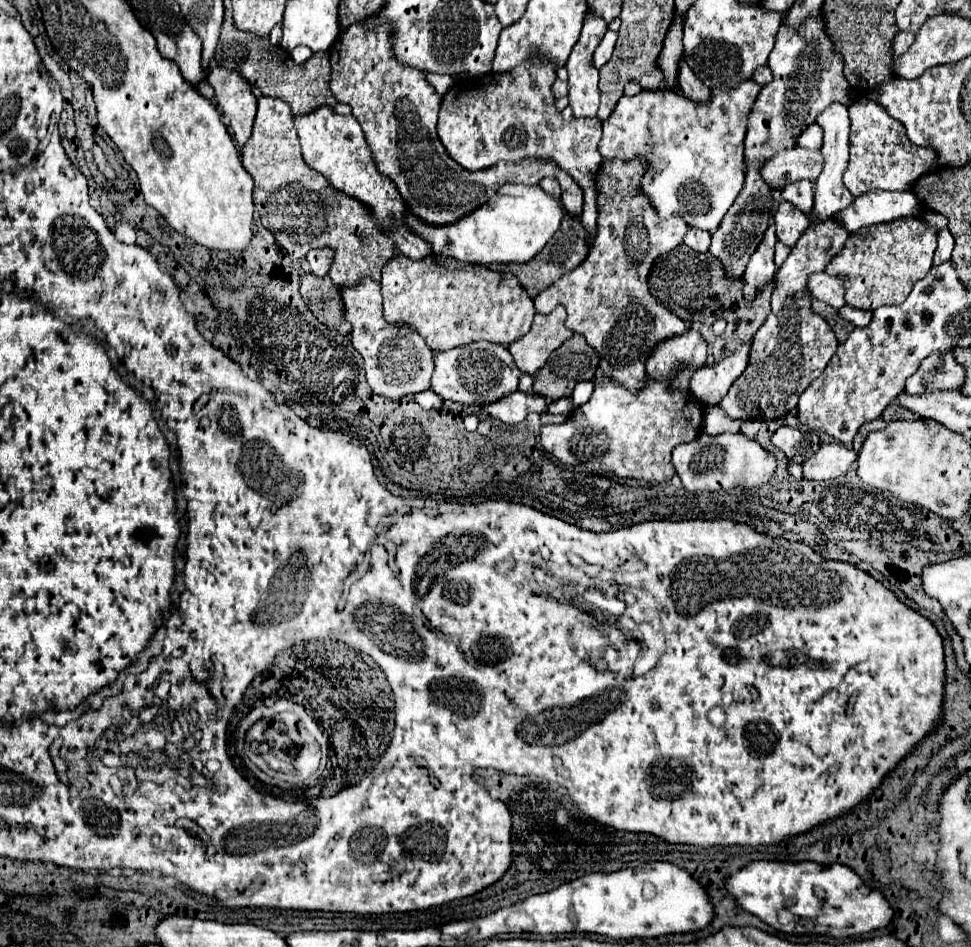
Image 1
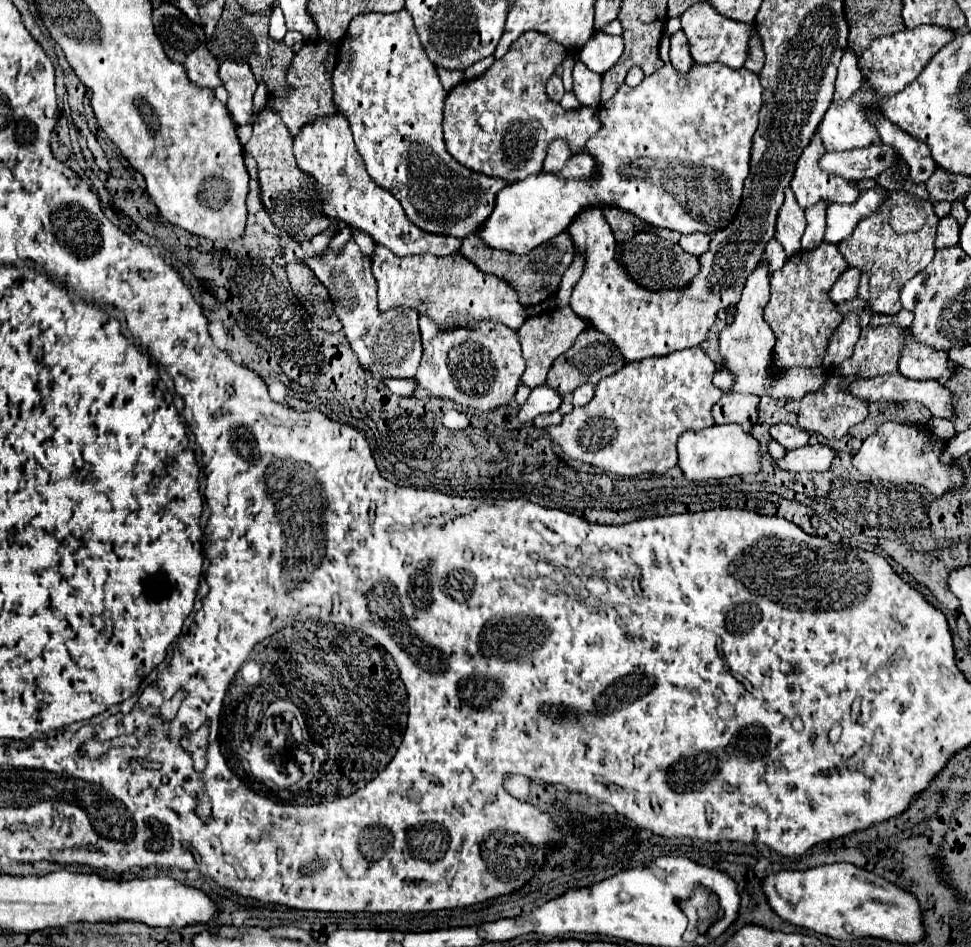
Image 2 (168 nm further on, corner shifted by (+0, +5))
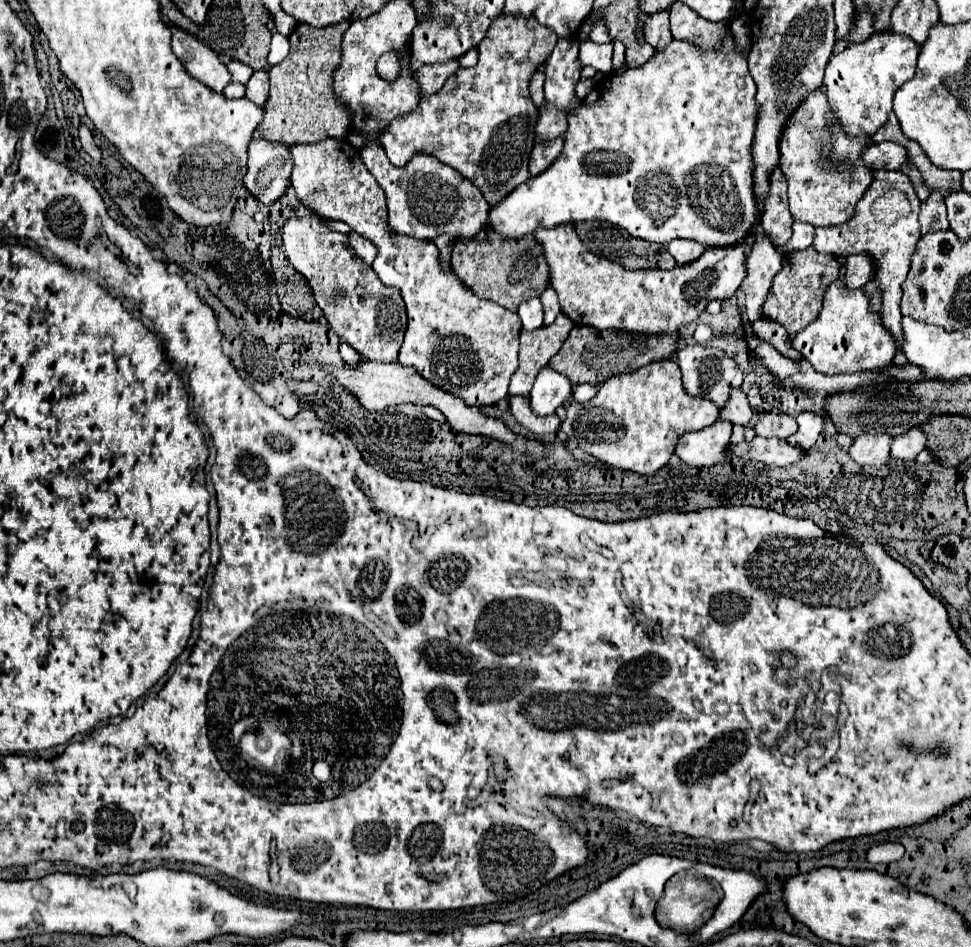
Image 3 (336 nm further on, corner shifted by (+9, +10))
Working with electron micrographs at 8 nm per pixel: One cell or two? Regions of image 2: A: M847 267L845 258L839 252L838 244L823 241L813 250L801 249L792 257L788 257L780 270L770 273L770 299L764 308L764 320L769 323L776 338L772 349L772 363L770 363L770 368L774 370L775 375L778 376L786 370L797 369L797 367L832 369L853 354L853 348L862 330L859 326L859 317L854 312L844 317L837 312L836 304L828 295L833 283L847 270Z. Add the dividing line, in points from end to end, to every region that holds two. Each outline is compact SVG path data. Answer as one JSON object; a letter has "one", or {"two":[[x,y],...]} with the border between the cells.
{"A":{"two":[[843,316],[828,339],[822,362],[823,366]]}}

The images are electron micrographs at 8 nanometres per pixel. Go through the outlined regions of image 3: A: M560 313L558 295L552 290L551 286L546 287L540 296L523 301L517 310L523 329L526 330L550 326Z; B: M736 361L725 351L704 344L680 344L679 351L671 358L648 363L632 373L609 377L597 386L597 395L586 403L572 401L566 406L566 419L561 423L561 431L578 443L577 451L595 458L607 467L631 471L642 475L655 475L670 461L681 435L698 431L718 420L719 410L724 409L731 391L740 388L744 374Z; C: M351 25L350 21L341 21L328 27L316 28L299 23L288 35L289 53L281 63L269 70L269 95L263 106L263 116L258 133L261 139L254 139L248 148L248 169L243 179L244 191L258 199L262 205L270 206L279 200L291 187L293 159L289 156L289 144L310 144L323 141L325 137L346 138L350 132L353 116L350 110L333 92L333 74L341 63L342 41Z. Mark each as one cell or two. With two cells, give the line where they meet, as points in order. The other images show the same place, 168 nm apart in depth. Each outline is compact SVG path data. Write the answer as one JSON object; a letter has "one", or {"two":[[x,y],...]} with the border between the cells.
{"A":{"two":[[539,296],[543,309],[543,325]]},"B":{"two":[[676,355],[683,389],[692,396],[708,399],[718,410]]},"C":{"two":[[262,138],[276,141],[289,143]]}}

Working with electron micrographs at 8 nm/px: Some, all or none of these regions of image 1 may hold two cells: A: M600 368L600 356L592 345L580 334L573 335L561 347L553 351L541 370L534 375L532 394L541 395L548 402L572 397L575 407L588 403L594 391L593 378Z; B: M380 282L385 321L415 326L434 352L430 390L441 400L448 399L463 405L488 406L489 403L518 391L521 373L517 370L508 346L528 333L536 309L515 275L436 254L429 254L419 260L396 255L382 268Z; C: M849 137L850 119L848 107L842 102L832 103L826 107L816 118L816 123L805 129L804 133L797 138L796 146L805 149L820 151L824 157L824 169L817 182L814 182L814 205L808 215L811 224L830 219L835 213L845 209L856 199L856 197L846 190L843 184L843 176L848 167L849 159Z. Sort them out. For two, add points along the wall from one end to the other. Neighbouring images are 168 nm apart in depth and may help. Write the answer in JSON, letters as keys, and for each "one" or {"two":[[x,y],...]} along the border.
{"A":{"two":[[592,381],[580,381],[569,395]]},"B":{"two":[[507,346],[482,339],[459,344],[449,350],[434,352]]},"C":{"two":[[816,123],[823,131],[823,141],[820,149]]}}

